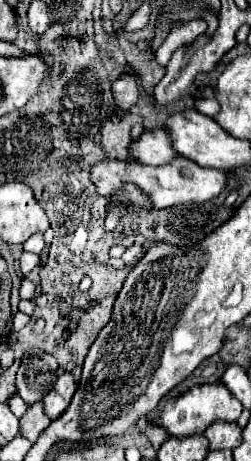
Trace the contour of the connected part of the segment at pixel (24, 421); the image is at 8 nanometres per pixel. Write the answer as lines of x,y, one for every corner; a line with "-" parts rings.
37,402
33,404
25,416
21,418
21,434
29,440
29,442
35,442
39,438
39,434
51,424
51,420
47,418
45,410
43,410
43,402

